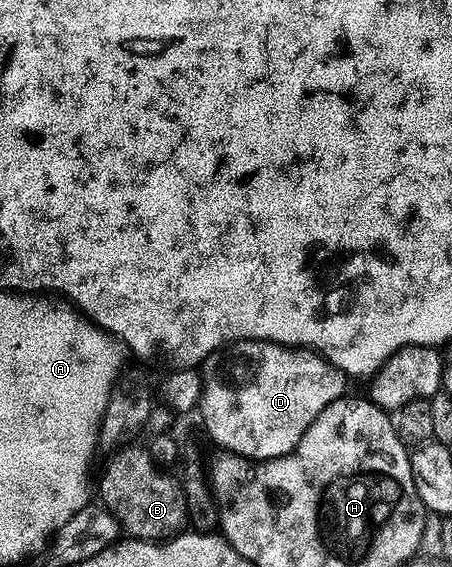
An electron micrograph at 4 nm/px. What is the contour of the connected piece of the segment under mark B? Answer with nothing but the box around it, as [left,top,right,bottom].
[99,444,188,542]

